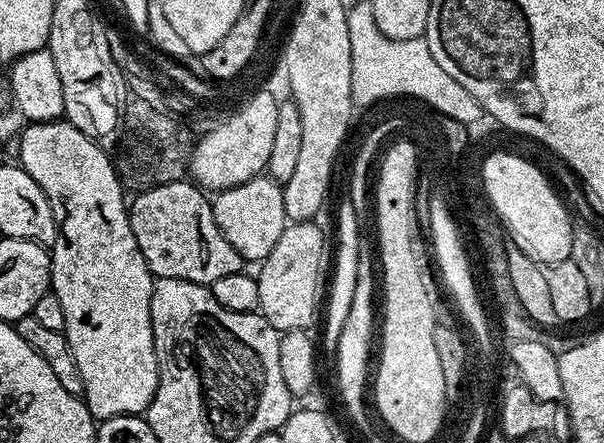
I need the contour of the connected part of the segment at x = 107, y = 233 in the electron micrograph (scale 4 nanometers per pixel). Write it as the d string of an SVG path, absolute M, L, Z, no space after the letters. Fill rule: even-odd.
M58 119L55 121L35 121L24 126L21 133L21 158L19 164L22 169L43 187L43 195L51 203L51 211L57 220L57 241L51 246L51 260L53 263L53 275L51 278L51 291L59 299L63 307L63 319L65 320L64 335L71 347L71 355L75 355L75 367L79 367L79 379L83 379L83 400L89 414L98 422L106 421L119 415L141 415L153 402L153 396L157 390L157 352L153 346L153 328L151 327L151 295L153 294L153 273L147 267L143 259L143 251L139 251L139 243L135 243L135 235L131 231L129 222L129 210L127 197L121 194L123 182L117 175L114 162L104 153L102 146L93 141L79 127L72 125L70 121Z

